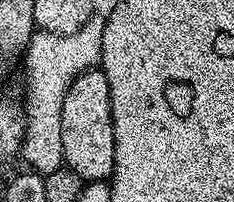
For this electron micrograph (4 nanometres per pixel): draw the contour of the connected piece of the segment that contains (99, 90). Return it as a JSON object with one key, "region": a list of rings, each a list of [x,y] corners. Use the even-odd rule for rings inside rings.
{"region":[[[102,69],[86,70],[75,77],[65,92],[65,104],[61,104],[61,148],[66,169],[72,170],[84,183],[110,179],[115,159],[113,140],[113,116],[109,100],[109,80],[105,80]]]}

